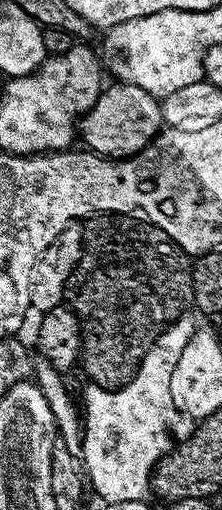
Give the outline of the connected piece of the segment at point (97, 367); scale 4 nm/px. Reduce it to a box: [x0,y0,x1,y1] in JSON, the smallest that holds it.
[65,214,194,390]

